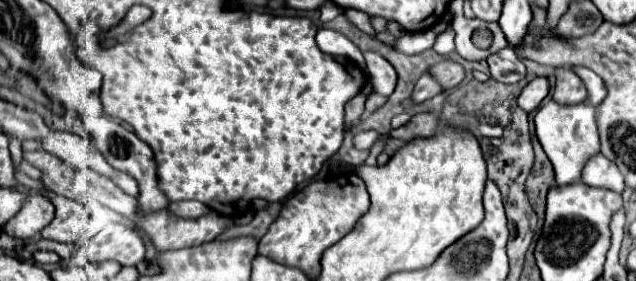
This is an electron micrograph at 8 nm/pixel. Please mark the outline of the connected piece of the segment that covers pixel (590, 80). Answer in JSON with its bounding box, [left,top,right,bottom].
[571,67,607,105]

